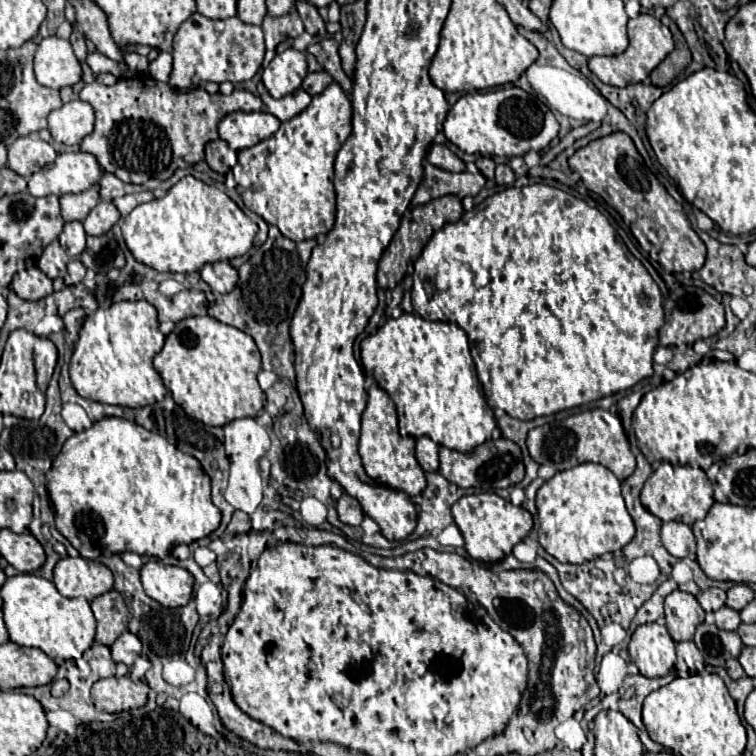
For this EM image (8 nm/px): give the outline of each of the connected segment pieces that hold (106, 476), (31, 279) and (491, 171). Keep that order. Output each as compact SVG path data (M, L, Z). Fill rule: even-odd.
M102 418L98 422L94 422L94 426L86 432L78 432L74 436L70 436L60 454L56 456L56 460L52 462L52 470L50 470L50 480L46 484L48 488L48 494L50 494L50 500L52 500L52 506L54 506L54 516L56 516L56 528L62 532L62 536L66 536L72 546L84 556L84 558L90 558L94 560L96 558L96 548L102 556L112 556L112 554L120 554L120 552L136 552L140 556L152 556L152 558L164 558L168 556L168 552L178 546L178 544L190 544L194 540L200 540L204 536L208 536L210 532L214 532L218 526L220 526L220 510L212 504L212 498L210 498L210 476L202 470L200 462L190 456L190 454L184 454L180 452L178 448L174 448L167 438L157 431L146 430L142 428L140 424L136 422L130 422L126 418Z
M36 266L26 268L24 272L18 272L10 286L24 300L40 300L40 298L54 292L52 280L42 270L38 270Z
M482 156L477 159L475 164L487 180L494 179L496 164L492 157Z

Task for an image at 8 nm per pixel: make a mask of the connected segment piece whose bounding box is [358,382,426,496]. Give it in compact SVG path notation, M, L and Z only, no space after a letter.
M374 382L368 390L368 404L362 412L362 434L359 437L358 453L366 474L378 484L402 490L408 496L416 496L426 488L424 470L414 456L414 440L406 440L398 434L396 408L390 396Z

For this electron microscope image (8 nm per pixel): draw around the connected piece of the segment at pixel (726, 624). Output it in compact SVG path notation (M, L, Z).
M722 606L720 610L716 610L714 620L720 630L736 630L740 626L740 614L728 606Z

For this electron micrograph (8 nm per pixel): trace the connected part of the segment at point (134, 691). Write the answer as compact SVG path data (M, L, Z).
M130 676L122 678L104 678L92 686L92 698L98 710L104 712L122 712L140 708L148 698L146 682L132 682Z

